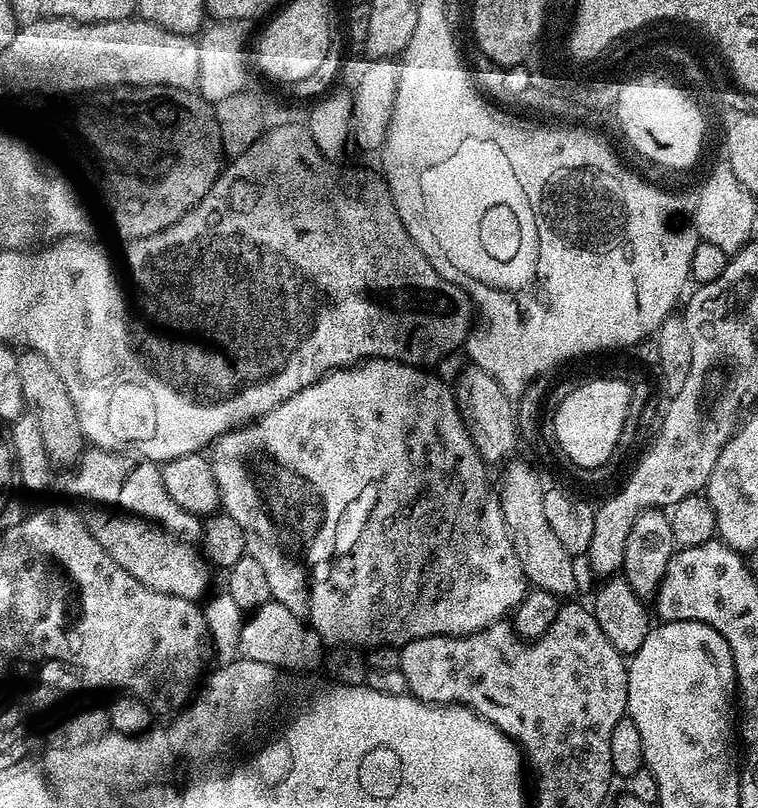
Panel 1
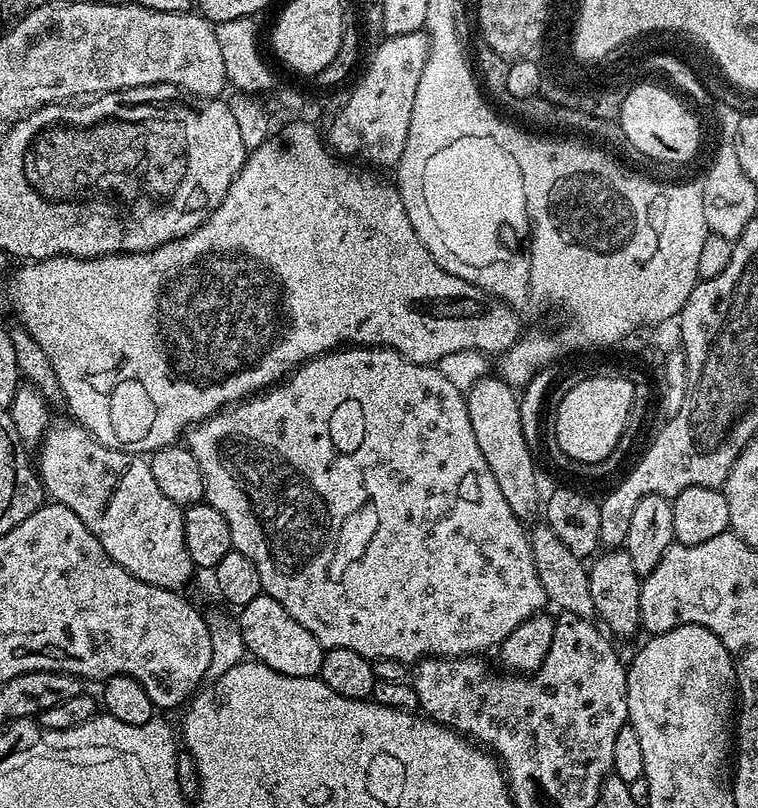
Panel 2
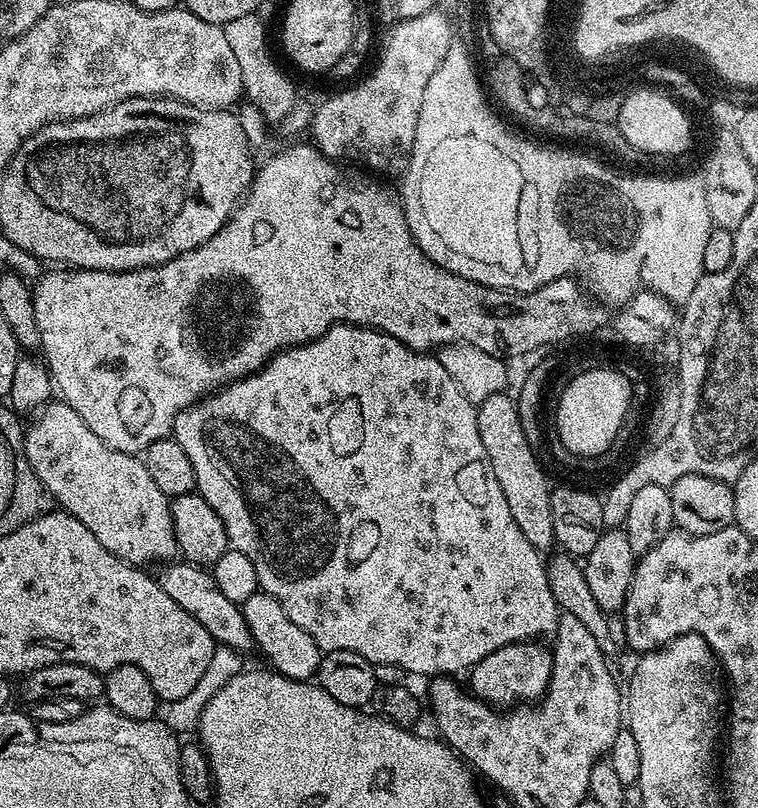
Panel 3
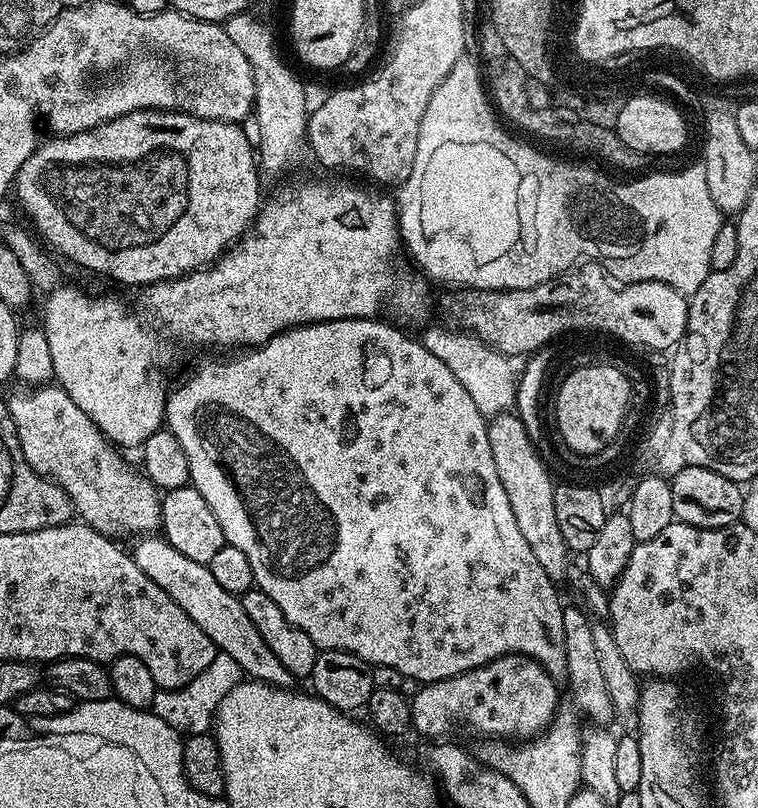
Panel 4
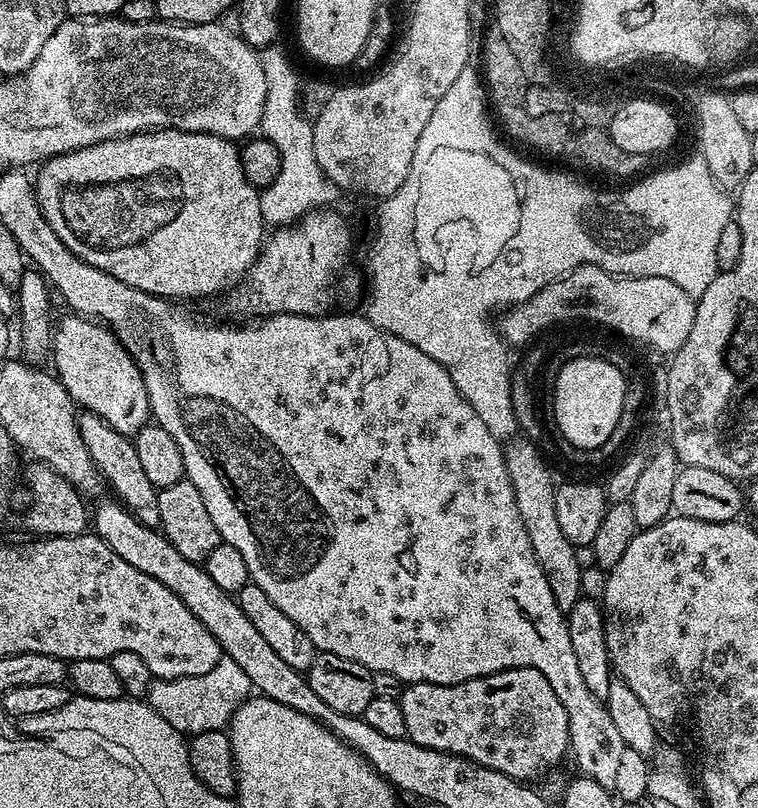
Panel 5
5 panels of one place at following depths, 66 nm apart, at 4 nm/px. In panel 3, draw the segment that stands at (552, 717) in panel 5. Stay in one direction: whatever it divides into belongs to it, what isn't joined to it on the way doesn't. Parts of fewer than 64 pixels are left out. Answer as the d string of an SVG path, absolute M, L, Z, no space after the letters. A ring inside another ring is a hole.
M523 640L502 646L494 650L494 654L486 654L486 658L475 664L467 677L467 687L472 695L493 706L520 706L525 702L539 701L548 689L552 673L552 648L544 644L547 643Z

